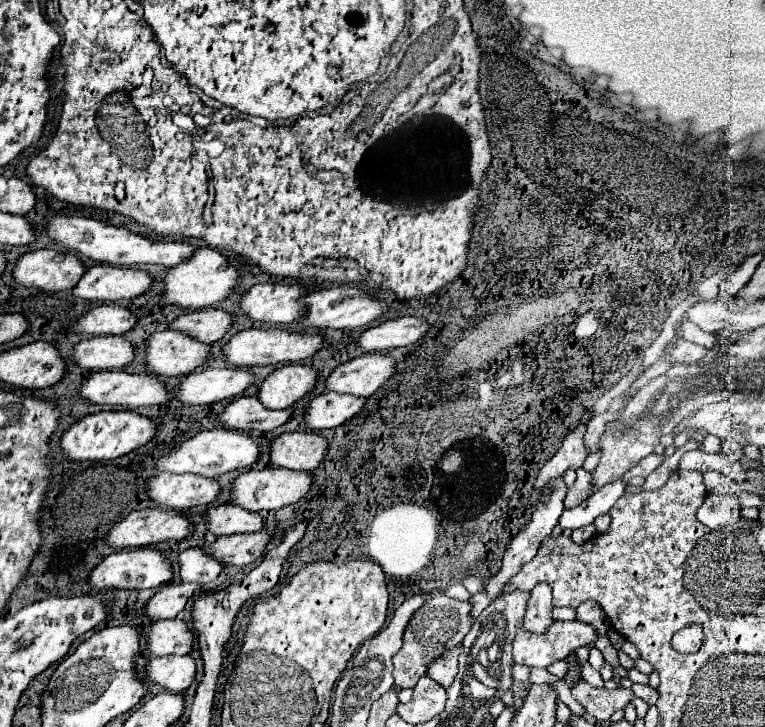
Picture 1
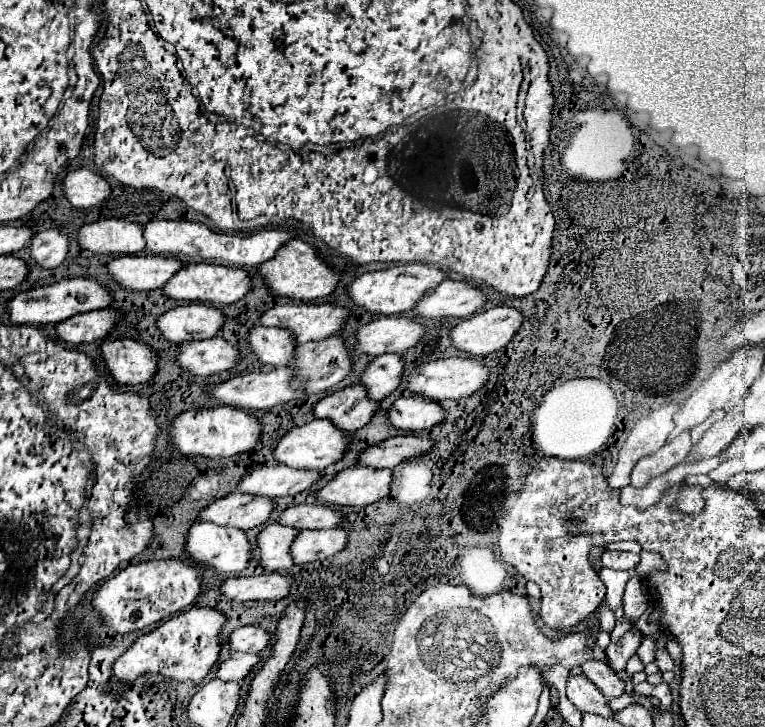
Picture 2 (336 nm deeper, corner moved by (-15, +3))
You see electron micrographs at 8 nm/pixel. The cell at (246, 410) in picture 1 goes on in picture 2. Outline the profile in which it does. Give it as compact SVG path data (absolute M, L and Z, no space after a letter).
M355 384L319 400L315 406L315 416L331 418L339 428L355 432L369 424L377 410L379 402L367 396L367 388L363 384Z

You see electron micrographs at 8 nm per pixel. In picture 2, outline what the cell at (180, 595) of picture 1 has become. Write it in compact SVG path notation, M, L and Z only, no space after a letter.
M263 572L253 576L229 578L223 582L221 592L231 600L283 600L289 596L295 584L293 576L285 576L279 572Z

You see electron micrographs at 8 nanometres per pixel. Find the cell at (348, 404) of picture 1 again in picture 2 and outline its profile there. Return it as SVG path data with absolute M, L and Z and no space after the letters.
M403 396L393 404L387 416L395 428L419 432L419 430L431 430L433 426L445 422L447 412L435 400L421 396L409 396L409 398Z

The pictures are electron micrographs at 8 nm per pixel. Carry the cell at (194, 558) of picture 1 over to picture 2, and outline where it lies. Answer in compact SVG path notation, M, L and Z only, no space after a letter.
M269 524L261 530L257 544L261 550L261 564L269 572L289 570L293 566L291 544L297 538L299 530L283 524Z

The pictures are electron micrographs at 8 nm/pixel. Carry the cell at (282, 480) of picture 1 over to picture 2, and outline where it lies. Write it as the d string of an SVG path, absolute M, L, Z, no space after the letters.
M355 466L339 472L317 492L319 500L331 506L369 506L391 492L393 472L369 466Z

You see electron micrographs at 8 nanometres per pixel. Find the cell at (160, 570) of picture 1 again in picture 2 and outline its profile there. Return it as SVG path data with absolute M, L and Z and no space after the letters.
M195 522L195 526L189 530L185 550L193 562L215 568L221 574L243 572L251 560L251 544L247 540L247 534L235 526L217 526L213 522Z

